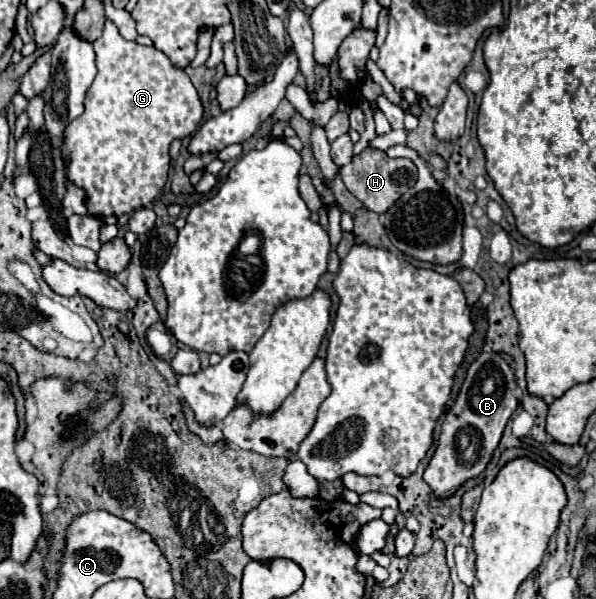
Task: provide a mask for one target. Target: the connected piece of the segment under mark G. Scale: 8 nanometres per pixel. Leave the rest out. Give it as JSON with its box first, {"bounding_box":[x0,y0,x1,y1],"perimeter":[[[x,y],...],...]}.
{"bounding_box":[63,18,203,218],"perimeter":[[[109,18],[105,20],[103,34],[93,42],[93,48],[97,54],[97,76],[87,92],[85,112],[65,130],[63,154],[69,158],[65,176],[69,176],[69,180],[73,180],[77,186],[85,188],[89,196],[89,212],[119,218],[149,206],[161,194],[171,160],[169,144],[175,138],[185,138],[199,128],[203,108],[195,86],[181,68],[173,68],[161,50],[121,38],[117,26]]]}

